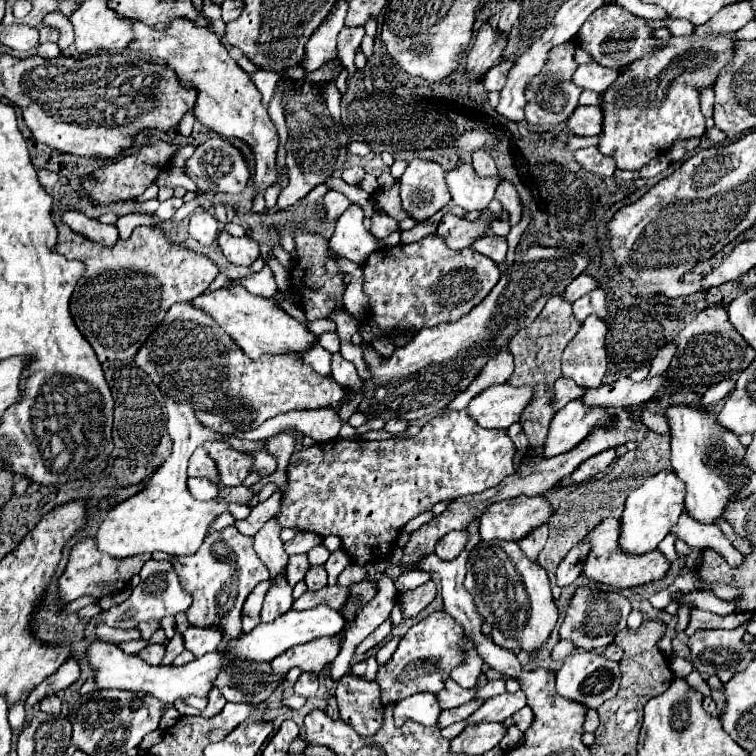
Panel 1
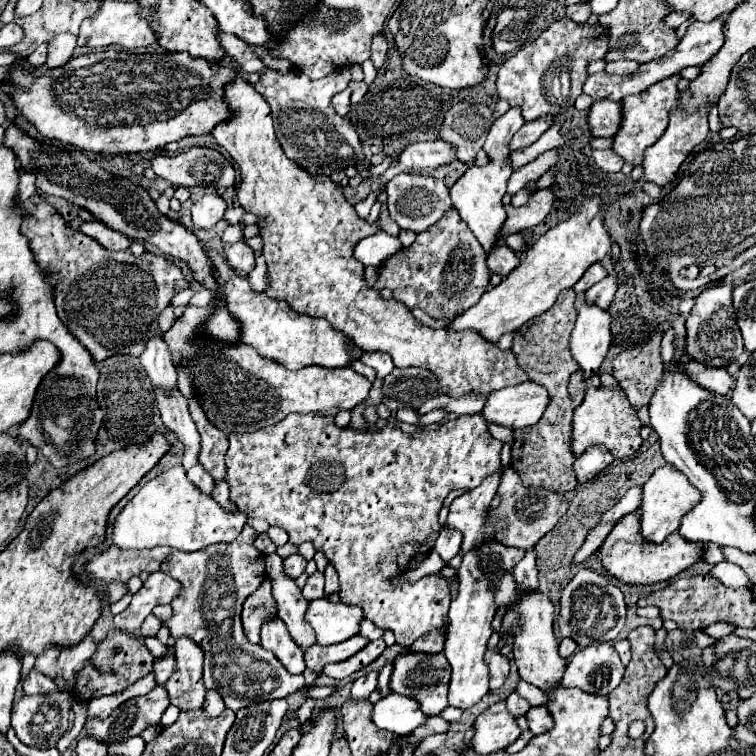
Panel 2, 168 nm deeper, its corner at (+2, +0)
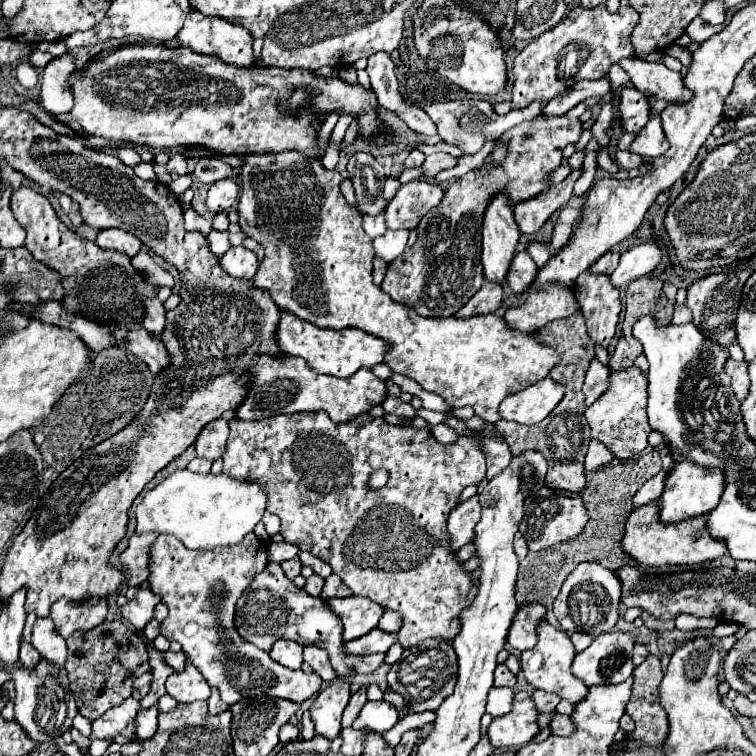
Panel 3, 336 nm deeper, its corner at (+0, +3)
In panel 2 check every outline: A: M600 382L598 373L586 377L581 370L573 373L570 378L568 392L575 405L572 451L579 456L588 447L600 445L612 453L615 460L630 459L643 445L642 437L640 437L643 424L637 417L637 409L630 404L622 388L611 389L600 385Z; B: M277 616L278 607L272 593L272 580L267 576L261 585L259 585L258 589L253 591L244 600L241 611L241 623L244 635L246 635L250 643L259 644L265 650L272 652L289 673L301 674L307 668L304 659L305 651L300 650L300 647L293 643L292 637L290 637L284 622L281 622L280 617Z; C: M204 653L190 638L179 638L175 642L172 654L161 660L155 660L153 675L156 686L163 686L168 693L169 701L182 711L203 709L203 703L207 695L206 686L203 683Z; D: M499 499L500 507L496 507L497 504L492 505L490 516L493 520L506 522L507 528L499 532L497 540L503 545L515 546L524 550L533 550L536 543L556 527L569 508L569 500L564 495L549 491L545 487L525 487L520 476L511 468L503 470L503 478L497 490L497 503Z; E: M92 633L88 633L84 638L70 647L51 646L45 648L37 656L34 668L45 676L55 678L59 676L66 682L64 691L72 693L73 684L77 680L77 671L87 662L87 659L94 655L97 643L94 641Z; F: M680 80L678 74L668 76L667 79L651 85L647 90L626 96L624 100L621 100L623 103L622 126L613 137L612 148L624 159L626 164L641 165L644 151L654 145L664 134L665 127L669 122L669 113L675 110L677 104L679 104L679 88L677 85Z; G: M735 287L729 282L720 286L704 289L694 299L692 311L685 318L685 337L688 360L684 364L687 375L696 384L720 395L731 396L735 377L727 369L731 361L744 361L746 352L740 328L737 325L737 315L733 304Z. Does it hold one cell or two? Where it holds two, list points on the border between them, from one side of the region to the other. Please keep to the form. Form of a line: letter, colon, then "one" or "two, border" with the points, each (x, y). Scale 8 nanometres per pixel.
A: two, border (600, 385), (590, 386), (585, 391), (581, 403), (575, 407)
B: two, border (276, 616), (260, 629), (259, 643)
C: two, border (172, 653), (175, 667), (163, 686)
D: one
E: one
F: one
G: two, border (688, 359), (707, 364), (725, 367)

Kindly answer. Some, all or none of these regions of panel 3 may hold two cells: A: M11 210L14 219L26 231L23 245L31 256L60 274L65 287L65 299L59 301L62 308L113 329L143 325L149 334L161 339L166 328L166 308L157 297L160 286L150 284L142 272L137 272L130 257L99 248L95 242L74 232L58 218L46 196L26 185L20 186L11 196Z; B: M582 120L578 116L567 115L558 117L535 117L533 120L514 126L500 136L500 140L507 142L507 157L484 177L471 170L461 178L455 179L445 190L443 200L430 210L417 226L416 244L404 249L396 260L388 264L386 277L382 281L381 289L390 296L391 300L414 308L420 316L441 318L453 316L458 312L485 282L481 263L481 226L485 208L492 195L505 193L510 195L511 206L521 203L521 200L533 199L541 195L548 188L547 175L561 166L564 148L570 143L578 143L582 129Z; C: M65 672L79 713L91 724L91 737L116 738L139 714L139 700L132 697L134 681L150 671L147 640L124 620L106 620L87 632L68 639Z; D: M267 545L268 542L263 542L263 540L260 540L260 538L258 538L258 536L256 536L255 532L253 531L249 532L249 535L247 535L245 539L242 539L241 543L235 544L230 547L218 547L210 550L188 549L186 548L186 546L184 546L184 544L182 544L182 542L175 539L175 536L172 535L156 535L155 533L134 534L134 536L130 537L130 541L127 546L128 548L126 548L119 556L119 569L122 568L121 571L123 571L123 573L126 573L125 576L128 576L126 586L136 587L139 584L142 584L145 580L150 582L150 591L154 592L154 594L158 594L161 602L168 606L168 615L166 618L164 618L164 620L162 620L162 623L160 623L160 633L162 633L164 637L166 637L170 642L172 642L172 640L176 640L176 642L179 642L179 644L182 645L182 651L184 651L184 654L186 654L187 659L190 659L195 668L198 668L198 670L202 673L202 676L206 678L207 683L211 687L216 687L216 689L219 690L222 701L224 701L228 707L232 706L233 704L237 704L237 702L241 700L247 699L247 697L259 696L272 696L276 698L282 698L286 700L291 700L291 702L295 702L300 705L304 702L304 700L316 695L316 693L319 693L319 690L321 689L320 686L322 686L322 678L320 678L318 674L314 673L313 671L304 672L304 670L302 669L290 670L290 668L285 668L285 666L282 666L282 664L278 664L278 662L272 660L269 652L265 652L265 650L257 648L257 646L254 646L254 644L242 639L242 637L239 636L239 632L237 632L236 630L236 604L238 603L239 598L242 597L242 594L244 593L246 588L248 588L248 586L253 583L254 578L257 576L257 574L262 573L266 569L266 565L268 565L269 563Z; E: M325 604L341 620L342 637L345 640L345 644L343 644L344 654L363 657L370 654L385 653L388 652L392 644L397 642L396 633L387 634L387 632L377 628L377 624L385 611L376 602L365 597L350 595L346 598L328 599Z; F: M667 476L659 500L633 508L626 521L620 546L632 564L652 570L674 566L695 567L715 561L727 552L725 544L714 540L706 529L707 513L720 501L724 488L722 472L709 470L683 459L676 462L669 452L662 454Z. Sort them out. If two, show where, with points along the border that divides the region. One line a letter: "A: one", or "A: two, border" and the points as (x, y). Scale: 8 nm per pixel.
A: two, border (156, 297), (148, 296), (142, 302), (143, 324)
B: one
C: two, border (131, 695), (104, 711), (92, 722)
D: two, border (157, 535), (149, 551), (149, 574), (147, 579)
E: two, border (376, 627), (363, 635), (345, 641)
F: two, border (659, 500), (658, 519), (664, 524), (676, 523), (682, 519), (706, 513)

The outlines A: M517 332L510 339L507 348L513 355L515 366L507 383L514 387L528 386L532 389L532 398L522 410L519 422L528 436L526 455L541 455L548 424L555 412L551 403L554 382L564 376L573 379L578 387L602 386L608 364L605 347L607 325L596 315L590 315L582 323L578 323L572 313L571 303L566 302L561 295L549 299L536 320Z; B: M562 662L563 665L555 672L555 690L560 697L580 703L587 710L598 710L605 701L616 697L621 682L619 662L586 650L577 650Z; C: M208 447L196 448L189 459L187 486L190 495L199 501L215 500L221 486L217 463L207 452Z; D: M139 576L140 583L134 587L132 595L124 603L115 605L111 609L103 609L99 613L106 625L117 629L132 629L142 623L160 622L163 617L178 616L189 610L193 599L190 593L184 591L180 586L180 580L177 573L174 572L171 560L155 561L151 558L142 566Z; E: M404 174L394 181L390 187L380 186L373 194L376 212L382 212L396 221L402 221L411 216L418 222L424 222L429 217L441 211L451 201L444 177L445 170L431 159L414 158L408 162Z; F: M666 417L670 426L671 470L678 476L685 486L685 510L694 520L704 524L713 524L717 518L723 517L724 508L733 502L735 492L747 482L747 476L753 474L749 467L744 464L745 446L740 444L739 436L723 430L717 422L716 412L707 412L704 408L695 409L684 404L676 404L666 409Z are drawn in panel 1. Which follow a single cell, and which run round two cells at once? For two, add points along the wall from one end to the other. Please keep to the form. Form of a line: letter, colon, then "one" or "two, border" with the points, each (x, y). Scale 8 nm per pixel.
A: two, border (581, 323), (561, 352), (560, 371), (562, 375)
B: one
C: two, border (189, 478), (191, 476), (204, 477), (218, 486)
D: one
E: two, border (399, 179), (399, 199), (409, 215)
F: one

